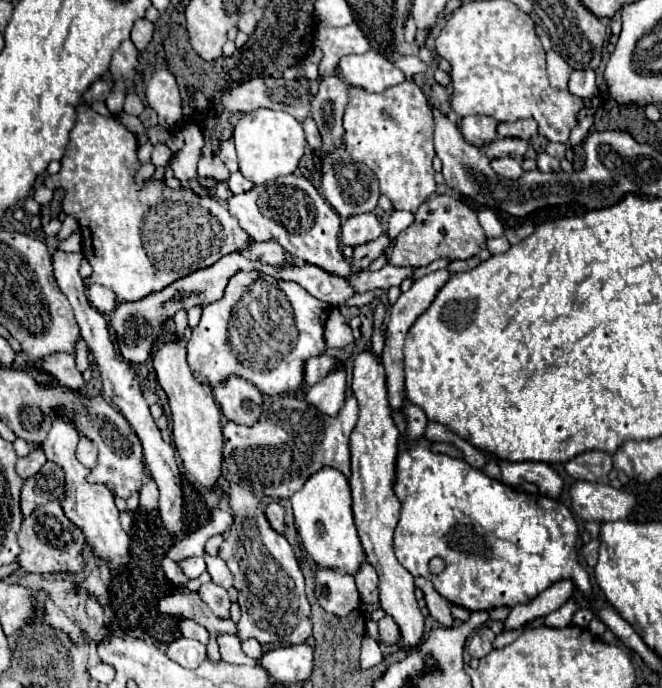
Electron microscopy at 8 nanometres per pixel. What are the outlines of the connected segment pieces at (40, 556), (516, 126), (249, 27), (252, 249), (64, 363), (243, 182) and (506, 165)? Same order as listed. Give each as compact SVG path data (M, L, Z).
M51 501L39 509L33 511L33 515L29 515L23 521L23 527L19 531L19 545L23 549L23 553L17 557L19 565L25 573L69 573L69 575L77 575L85 569L85 555L83 555L83 547L85 547L85 537L83 531L71 523L59 501Z
M523 119L515 123L499 123L497 135L499 137L515 137L529 141L537 133L537 121L535 119Z
M251 11L241 13L241 15L239 15L239 19L237 19L237 29L239 29L239 31L243 31L243 33L247 33L247 35L251 35L251 33L253 33L255 25L257 25L257 17L255 17Z
M251 241L247 249L239 251L243 257L255 261L255 259L261 259L265 263L271 263L271 265L285 265L287 263L287 253L283 251L283 247L275 241L263 241L263 243L257 243L257 241Z
M59 353L59 355L51 355L51 357L45 357L41 361L35 361L43 371L55 375L65 387L77 391L77 393L83 393L85 391L85 381L81 377L81 373L75 369L75 357L73 355L65 355L65 353Z
M239 171L233 173L227 183L229 183L229 189L231 189L233 193L245 193L245 191L249 191L249 189L253 187L253 183L251 183L249 179L245 179Z
M503 157L503 159L493 159L491 167L495 169L497 175L505 177L505 179L519 179L523 175L523 167L517 159L513 157Z

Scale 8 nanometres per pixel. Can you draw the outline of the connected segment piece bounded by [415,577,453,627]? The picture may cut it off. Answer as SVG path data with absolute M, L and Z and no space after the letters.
M417 577L417 579L415 579L415 585L425 593L425 601L427 601L427 609L429 609L431 617L433 617L435 621L439 621L441 625L449 627L449 625L453 623L451 603L449 603L447 599L443 599L443 597L435 591L435 587L433 587L433 583L429 583L429 579Z

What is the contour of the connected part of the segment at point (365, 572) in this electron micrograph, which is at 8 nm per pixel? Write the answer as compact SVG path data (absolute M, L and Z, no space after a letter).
M363 563L361 571L355 575L357 589L361 593L363 603L377 603L379 601L379 591L377 591L377 573L371 563Z

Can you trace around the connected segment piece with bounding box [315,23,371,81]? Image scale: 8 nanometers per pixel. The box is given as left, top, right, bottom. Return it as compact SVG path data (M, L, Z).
M357 23L345 27L319 27L315 35L315 45L323 51L317 81L325 79L325 75L331 75L331 71L343 55L365 53L371 49L367 35L361 31Z

